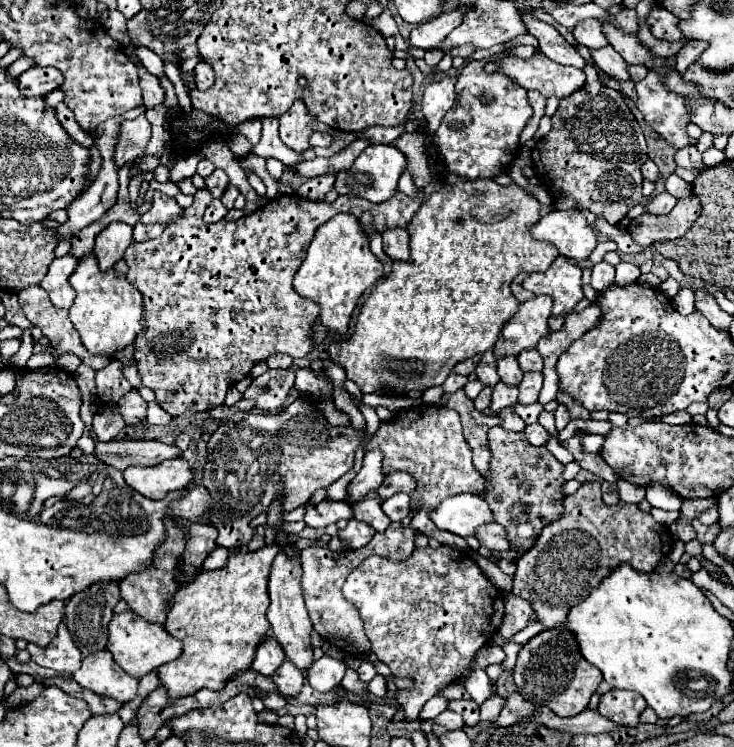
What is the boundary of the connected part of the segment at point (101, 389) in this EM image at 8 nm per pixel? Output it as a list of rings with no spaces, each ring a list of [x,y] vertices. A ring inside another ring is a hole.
[[[113,358],[103,370],[97,370],[97,396],[101,402],[119,402],[131,390],[129,380],[123,376],[123,362]]]

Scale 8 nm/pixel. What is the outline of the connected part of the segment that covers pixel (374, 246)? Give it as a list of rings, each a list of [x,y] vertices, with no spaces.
[[[373,230],[370,235],[370,248],[373,254],[379,258],[379,260],[382,262],[385,260],[386,254],[383,250],[382,235],[375,230]]]

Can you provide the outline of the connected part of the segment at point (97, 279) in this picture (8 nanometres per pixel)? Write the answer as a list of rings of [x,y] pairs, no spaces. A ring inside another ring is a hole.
[[[87,256],[71,274],[69,284],[77,292],[75,302],[69,308],[69,320],[81,334],[81,342],[91,354],[107,354],[109,358],[113,358],[119,350],[135,342],[137,334],[143,330],[141,292],[133,288],[125,280],[125,276],[115,274],[115,270],[101,272],[95,256]]]

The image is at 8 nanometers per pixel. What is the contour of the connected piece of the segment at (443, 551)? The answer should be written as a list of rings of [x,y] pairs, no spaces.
[[[441,546],[437,550],[415,550],[405,562],[369,556],[345,580],[343,596],[357,608],[365,624],[365,634],[371,640],[371,650],[377,654],[377,658],[385,662],[395,676],[409,676],[415,680],[413,690],[399,690],[397,694],[405,712],[405,722],[419,720],[419,712],[425,702],[463,674],[475,652],[487,644],[493,632],[499,630],[503,618],[501,590],[489,582],[483,570],[469,556],[449,546]]]

